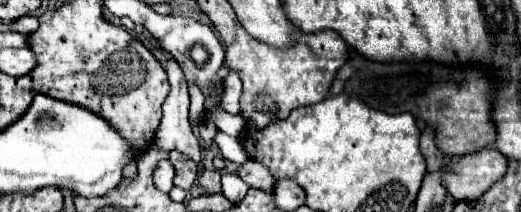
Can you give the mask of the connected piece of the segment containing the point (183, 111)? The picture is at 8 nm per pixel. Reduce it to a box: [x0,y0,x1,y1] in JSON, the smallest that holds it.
[154,59,202,164]

